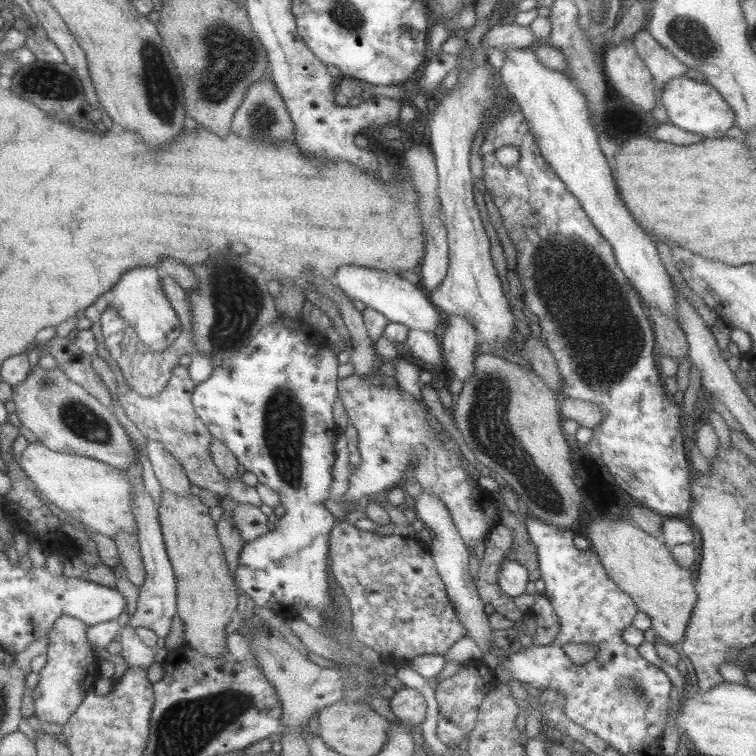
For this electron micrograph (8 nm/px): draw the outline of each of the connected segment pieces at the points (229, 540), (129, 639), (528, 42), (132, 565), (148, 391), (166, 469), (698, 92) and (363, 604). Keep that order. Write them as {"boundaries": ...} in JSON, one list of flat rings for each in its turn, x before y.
{"boundaries":[[[222,495,220,501,223,514,215,522,215,525,217,526,217,533,222,543,222,548,225,550,225,557,227,558,229,567,234,570,233,576,235,576,235,568,237,567,238,559,245,543,233,519,237,501,230,495]],[[129,622,121,626,119,634,120,634,119,643,122,645,123,648,121,655,123,656,127,664,133,669,148,670,148,667,150,666,150,664,154,662,155,659,154,648,151,646,146,646,146,644,142,642,142,639,138,636,136,629]],[[493,23,489,32,486,32,481,41,481,47,504,50,516,50,517,48,534,48,540,39,534,37,529,26,520,26,515,23,497,25]],[[120,529,117,530,113,539,130,582,137,587,141,587,146,578,146,571,137,534]],[[163,275,161,278,161,288,166,293,172,308,176,311,179,321,181,322,181,331,174,340,174,344,164,352,150,352,140,341,135,328,128,324,122,316,117,314,116,309,108,309,102,313,101,325,106,340,106,348,110,356,116,360,120,366,123,376,132,390,136,391,139,396,150,397,156,396,169,383,172,376,172,369,176,368,180,362,180,357,184,355,193,355,196,350,194,345,193,322,187,290,182,288,176,280,170,276]],[[154,439,146,443,149,460,153,466,158,482,166,490,188,496,191,493,191,483,184,467,163,446]],[[684,76,670,78,661,93,661,101,669,114,668,122,679,126,682,130,700,134,706,139,722,138,735,126,734,109,708,82,698,82]],[[337,520,334,528,332,528,329,536,329,570,333,574,333,578,340,585,343,590,343,594,347,597,347,600,351,604,351,611,353,612,352,630,356,640,368,648,372,648,378,652,378,654,391,654,392,658,406,658,406,660,412,660,415,656,421,654,440,654,444,655,447,650,460,638,466,636,466,629,463,624,459,622,456,611,448,598,444,581,438,574,435,560,429,547,415,537,405,537,402,535,378,535,372,531,357,529,355,525,348,523,346,520]]]}

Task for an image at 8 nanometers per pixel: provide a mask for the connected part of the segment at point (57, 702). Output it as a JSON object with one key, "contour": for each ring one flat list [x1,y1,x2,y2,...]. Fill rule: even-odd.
{"contour":[[62,615,49,632,47,663,38,672,40,682,33,690,35,716,41,721,64,726,85,697,94,693,96,681,101,678,100,660,87,639,88,627,78,618]]}

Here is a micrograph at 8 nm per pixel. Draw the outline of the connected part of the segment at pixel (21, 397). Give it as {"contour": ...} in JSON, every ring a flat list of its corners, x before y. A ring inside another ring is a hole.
{"contour":[[35,365,22,382,12,387,15,413,21,424,34,432,50,450,93,458,122,471,139,463,133,440,113,411,82,385,70,380,59,367,46,370]]}

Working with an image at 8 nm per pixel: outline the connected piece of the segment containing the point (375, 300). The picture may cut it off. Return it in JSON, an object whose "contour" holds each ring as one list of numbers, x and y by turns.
{"contour":[[342,266,340,270,336,270,333,280,350,299,360,300,366,307,377,310,388,320,439,336,445,314,433,305,425,288,415,286,399,275,362,266]]}

